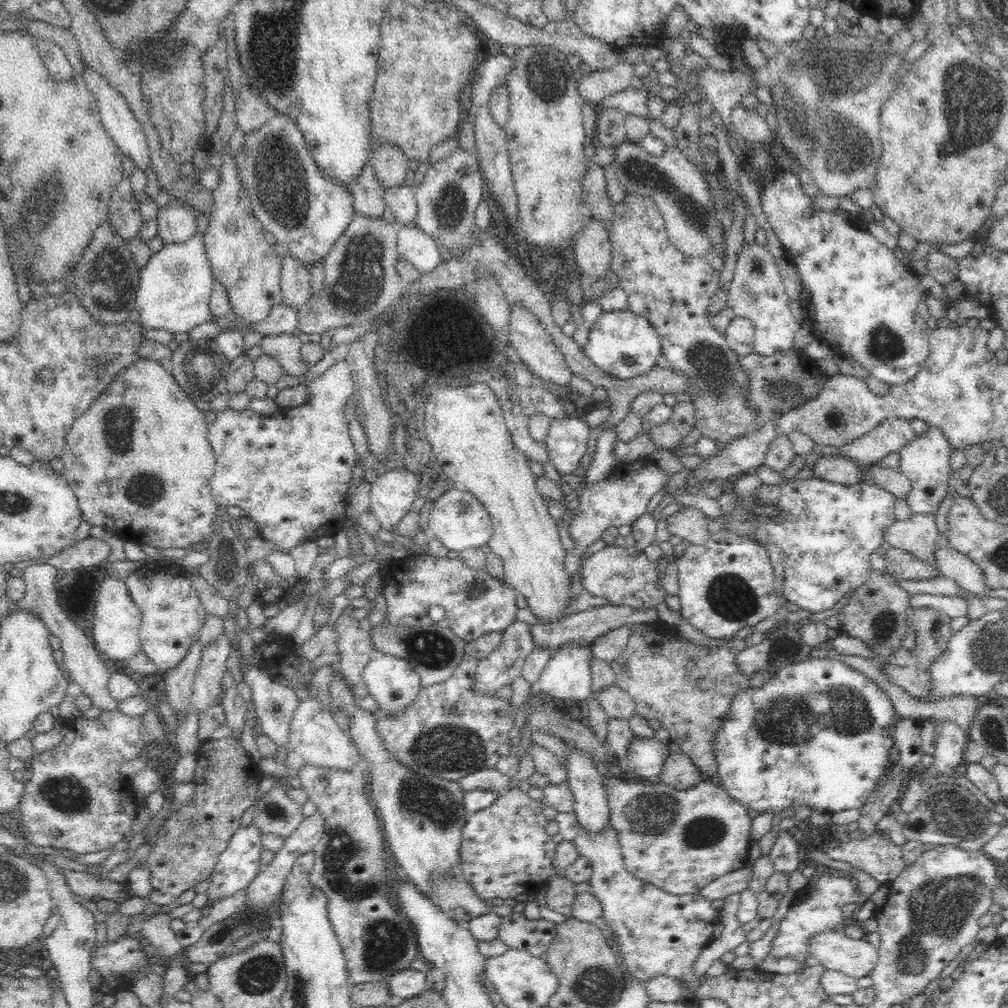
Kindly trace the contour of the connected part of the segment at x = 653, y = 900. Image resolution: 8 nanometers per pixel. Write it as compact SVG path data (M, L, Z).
M606 824L598 832L588 832L579 826L578 834L574 840L574 845L578 849L580 857L588 860L592 869L590 882L591 894L600 902L603 914L600 917L601 923L608 926L610 933L614 933L620 941L620 953L622 953L623 966L629 971L629 974L635 976L638 980L645 982L652 976L666 975L672 978L680 979L684 984L686 994L694 991L694 988L700 984L700 979L692 975L692 966L698 959L703 948L706 948L714 938L720 928L720 914L713 908L712 902L708 901L702 894L673 896L660 888L645 884L636 879L623 861L623 852L619 841L619 832Z

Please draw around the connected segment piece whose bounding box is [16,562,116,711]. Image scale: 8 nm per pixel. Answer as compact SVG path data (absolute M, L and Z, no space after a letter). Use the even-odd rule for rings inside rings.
M47 562L33 563L23 571L21 578L25 582L25 593L19 601L16 601L16 608L34 614L46 625L48 632L60 640L61 650L64 652L62 669L71 675L75 683L79 684L83 695L90 696L93 706L98 706L103 711L114 711L116 701L108 693L110 664L102 662L106 659L95 649L91 637L86 638L86 634L82 634L82 630L62 612L62 608L58 604L58 596L56 596L56 578L58 578L56 568Z

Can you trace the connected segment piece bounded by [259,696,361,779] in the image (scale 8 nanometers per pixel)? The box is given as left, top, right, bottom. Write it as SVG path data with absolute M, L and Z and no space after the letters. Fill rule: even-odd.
M311 696L300 700L292 712L284 752L285 758L280 762L274 758L260 759L259 769L262 776L273 775L279 779L296 777L299 776L300 769L306 765L325 768L333 772L337 770L347 772L361 759L345 728L338 725L336 715L329 707L324 706L320 699Z

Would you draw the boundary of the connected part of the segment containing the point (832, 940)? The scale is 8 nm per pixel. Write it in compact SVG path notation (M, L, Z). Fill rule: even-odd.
M827 931L815 935L807 941L808 955L811 961L819 968L835 970L859 979L868 976L877 964L878 954L876 947L866 940L854 940L848 937L845 932Z

